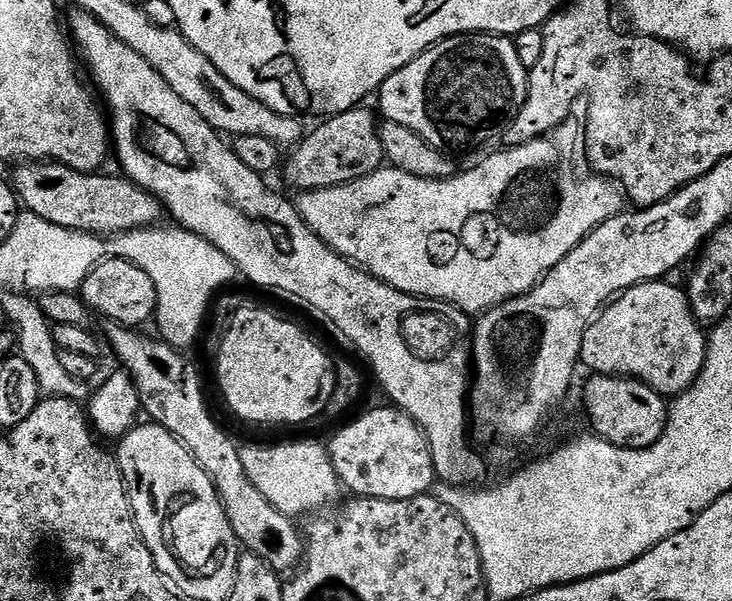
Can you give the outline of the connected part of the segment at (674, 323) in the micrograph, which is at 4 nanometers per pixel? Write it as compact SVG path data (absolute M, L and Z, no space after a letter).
M649 280L647 284L639 284L633 288L628 288L625 292L621 292L620 295L615 297L615 299L613 299L611 303L601 311L600 315L588 325L587 330L584 331L584 337L582 338L580 364L583 365L583 367L588 367L589 369L587 371L589 373L598 376L626 376L634 380L641 380L643 384L650 386L653 390L659 392L661 396L665 398L675 398L680 396L693 382L696 381L698 374L704 365L704 359L706 358L707 353L708 342L705 329L690 310L687 295L685 295L681 289L679 292L678 289L671 288L671 286L668 285L668 282L665 282L664 280Z

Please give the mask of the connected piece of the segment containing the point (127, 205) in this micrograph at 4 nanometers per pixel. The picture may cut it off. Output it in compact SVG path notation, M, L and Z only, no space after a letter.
M24 162L17 168L20 169L14 179L14 191L19 203L54 226L111 238L122 232L132 232L135 228L150 228L161 223L159 202L123 175L76 172L55 162Z

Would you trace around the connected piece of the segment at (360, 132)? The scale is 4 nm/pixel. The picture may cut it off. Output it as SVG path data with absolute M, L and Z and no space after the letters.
M357 106L349 112L327 117L291 149L292 157L284 176L294 187L300 188L301 193L341 188L343 184L352 184L358 178L377 172L385 163L377 113L364 107L368 106Z

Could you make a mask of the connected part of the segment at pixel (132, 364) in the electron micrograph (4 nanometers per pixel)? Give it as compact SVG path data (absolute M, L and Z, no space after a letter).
M111 322L105 323L103 325L104 328L104 336L103 339L106 341L108 339L108 344L110 347L113 348L114 351L116 351L116 356L118 359L120 359L119 367L123 369L123 371L128 375L131 379L133 384L136 386L136 393L138 394L138 398L140 399L140 406L141 409L145 413L149 412L151 419L155 421L155 423L159 424L161 428L166 429L168 433L171 434L171 436L176 437L177 440L180 441L181 444L183 444L184 448L190 455L196 459L198 462L198 466L202 466L202 470L206 474L206 478L210 478L210 482L214 486L214 490L218 494L218 498L222 502L222 506L224 507L224 510L226 512L226 518L230 522L230 526L234 530L234 534L236 535L237 540L240 541L241 549L245 553L252 553L256 555L258 558L265 560L269 564L269 566L272 567L273 571L275 571L277 574L284 574L284 572L291 573L293 570L299 569L301 563L302 563L302 557L304 555L304 545L305 541L302 539L302 532L300 536L300 532L298 529L295 528L293 517L287 516L285 512L279 512L274 505L268 501L266 498L266 494L262 494L262 490L258 490L258 486L254 486L254 482L250 482L250 474L246 474L246 466L242 466L242 451L239 447L236 448L236 444L234 441L231 440L230 437L227 436L226 433L223 432L222 429L219 428L218 425L216 425L216 420L214 417L211 416L210 413L208 413L208 404L206 401L204 401L204 388L202 385L200 385L200 376L198 373L195 372L194 369L191 368L190 365L187 364L186 361L183 360L181 353L177 351L177 349L172 348L169 346L169 344L164 343L163 340L159 338L153 338L151 340L148 336L143 336L143 331L134 329L134 328L125 328L122 324L114 324Z

